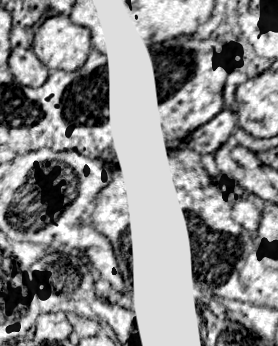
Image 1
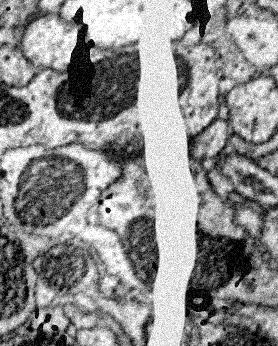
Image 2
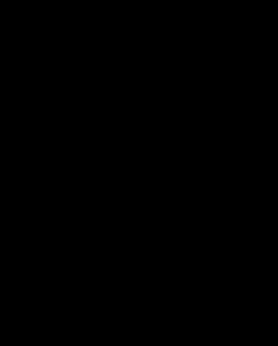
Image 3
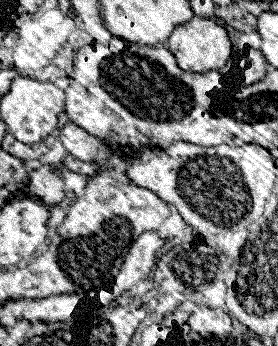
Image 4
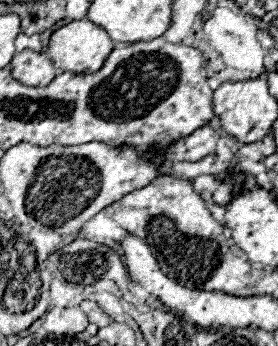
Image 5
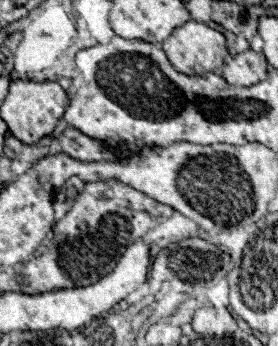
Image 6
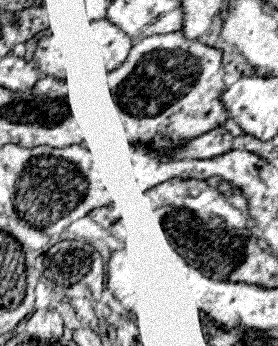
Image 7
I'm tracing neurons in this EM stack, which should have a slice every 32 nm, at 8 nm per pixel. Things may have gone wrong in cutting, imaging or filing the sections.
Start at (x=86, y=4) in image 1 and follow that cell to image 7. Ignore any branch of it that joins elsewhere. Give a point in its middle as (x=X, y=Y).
(x=140, y=12)

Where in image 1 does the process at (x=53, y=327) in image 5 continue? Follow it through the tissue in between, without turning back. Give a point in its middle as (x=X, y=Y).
(x=48, y=328)

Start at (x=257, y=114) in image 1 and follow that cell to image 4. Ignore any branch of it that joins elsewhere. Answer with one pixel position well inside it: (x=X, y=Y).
(x=31, y=110)

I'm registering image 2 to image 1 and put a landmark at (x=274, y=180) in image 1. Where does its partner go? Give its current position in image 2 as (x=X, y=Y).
(x=274, y=186)

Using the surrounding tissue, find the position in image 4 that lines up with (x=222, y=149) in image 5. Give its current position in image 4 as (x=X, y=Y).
(x=55, y=149)

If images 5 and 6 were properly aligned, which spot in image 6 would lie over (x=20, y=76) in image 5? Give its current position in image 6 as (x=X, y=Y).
(x=257, y=76)

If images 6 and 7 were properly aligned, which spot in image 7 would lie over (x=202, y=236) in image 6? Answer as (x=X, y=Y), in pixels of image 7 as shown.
(x=63, y=239)

